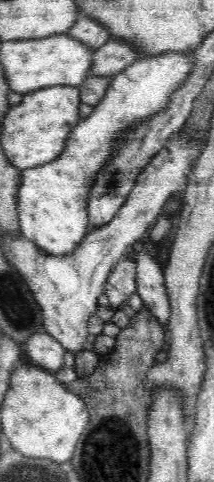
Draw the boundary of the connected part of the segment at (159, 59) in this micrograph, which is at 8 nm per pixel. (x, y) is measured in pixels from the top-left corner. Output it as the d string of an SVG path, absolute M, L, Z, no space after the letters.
M167 52L143 57L135 64L129 65L123 72L117 73L112 78L105 97L93 107L91 114L81 118L73 131L69 133L63 153L49 163L21 170L21 183L17 191L17 212L19 212L19 225L22 235L47 255L61 257L61 255L73 253L90 229L88 223L90 186L95 183L101 167L111 157L115 157L113 151L119 145L119 142L117 142L119 133L131 129L133 125L141 125L141 121L145 121L151 115L163 113L163 109L169 105L169 97L173 95L173 91L183 87L185 79L189 77L193 67L193 53Z

